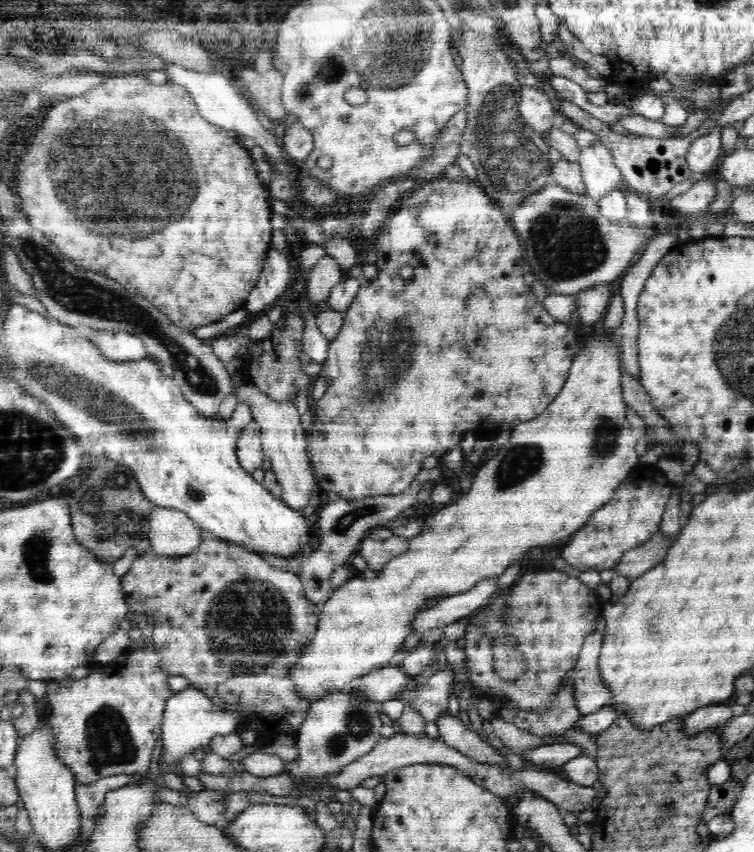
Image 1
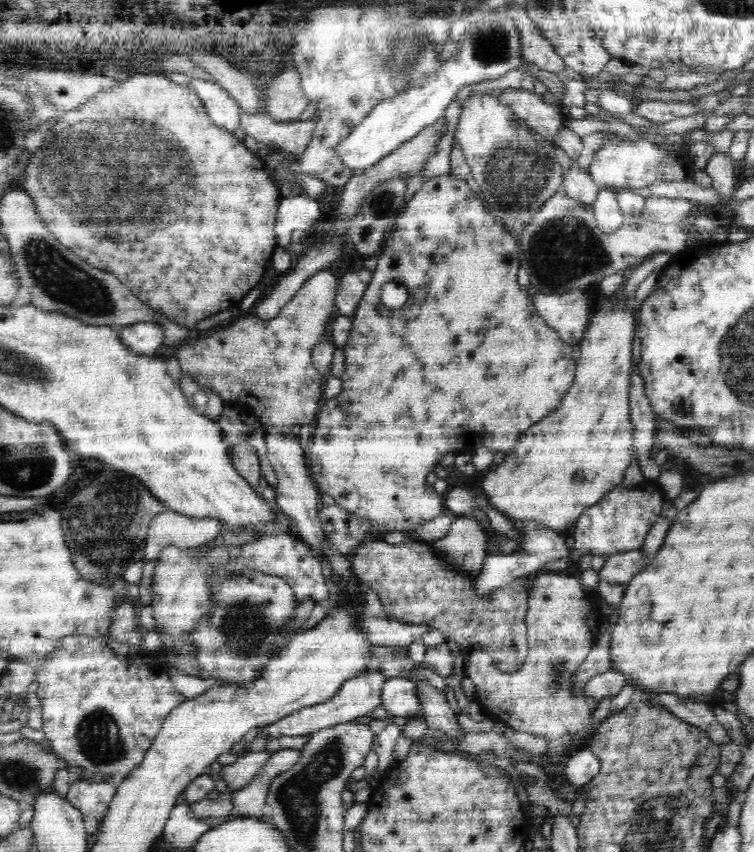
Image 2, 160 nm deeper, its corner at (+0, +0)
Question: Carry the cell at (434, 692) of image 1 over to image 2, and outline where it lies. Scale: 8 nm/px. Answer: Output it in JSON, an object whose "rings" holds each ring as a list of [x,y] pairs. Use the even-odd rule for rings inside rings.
{"rings":[[[387,677],[381,692],[381,705],[384,710],[394,717],[406,717],[422,711],[416,687],[417,684],[406,677]]]}

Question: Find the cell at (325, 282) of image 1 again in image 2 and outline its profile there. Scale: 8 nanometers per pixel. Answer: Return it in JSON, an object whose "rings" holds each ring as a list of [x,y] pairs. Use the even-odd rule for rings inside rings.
{"rings":[[[328,268],[320,269],[306,279],[292,300],[272,320],[266,322],[256,316],[243,316],[211,336],[180,347],[173,357],[180,363],[182,374],[193,378],[202,388],[215,392],[225,405],[238,406],[242,412],[251,414],[264,430],[277,428],[280,432],[290,432],[292,426],[314,424],[324,401],[326,378],[316,372],[312,364],[312,350],[320,340],[329,337],[330,322],[336,311],[337,288],[336,276]]]}

